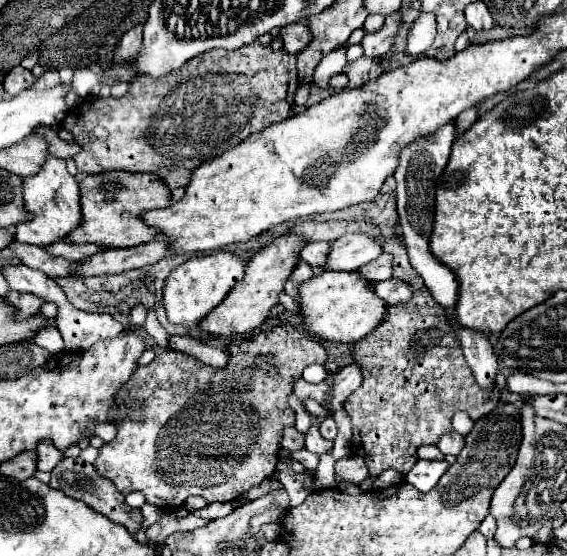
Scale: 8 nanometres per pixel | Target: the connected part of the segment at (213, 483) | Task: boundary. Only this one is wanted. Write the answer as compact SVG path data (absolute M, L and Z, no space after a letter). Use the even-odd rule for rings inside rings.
M275 327L273 331L269 331L269 333L259 333L259 335L253 335L245 345L239 345L239 347L235 347L235 345L231 345L229 347L229 369L225 369L225 371L219 371L219 369L213 369L213 367L209 367L209 365L203 365L201 361L197 361L197 359L193 359L193 357L189 357L189 355L185 355L185 353L179 353L179 351L163 351L163 353L157 353L157 357L149 363L149 365L139 366L139 369L129 377L129 381L117 391L117 407L125 407L125 409L119 409L121 411L121 415L119 415L119 419L115 421L115 425L117 425L117 437L111 441L111 443L105 443L101 449L99 449L99 457L97 457L97 461L93 463L95 465L95 469L97 469L97 473L101 475L101 477L107 477L109 481L113 481L115 483L115 487L123 493L123 495L129 495L131 491L141 491L143 495L145 495L145 501L147 503L151 503L151 505L155 505L155 507L165 507L165 511L173 511L173 509L179 509L183 503L185 503L185 499L187 497L191 497L191 495L199 495L199 497L203 497L207 503L215 503L215 501L235 501L235 499L239 499L241 495L245 495L253 485L259 485L263 479L267 479L267 477L271 477L273 475L273 471L275 471L275 465L277 465L277 461L279 461L279 437L281 437L281 431L285 429L285 427L289 427L289 425L295 425L295 413L289 409L289 405L287 405L287 395L291 393L291 389L293 389L293 381L297 379L297 377L301 377L301 373L303 373L303 369L307 367L307 365L313 365L313 363L325 363L325 359L327 359L327 351L325 351L325 347L319 343L319 341L315 341L311 335L307 335L305 331L301 331L299 327ZM259 353L271 353L273 357L275 357L275 361L269 365L269 363L265 363L265 361L259 361L259 359L251 359L251 357L255 357L255 355L259 355ZM271 367L277 367L279 369L279 379L269 379L267 375L265 375L265 371L267 369L271 369ZM197 395L207 395L207 407L201 403L201 401L197 401Z

